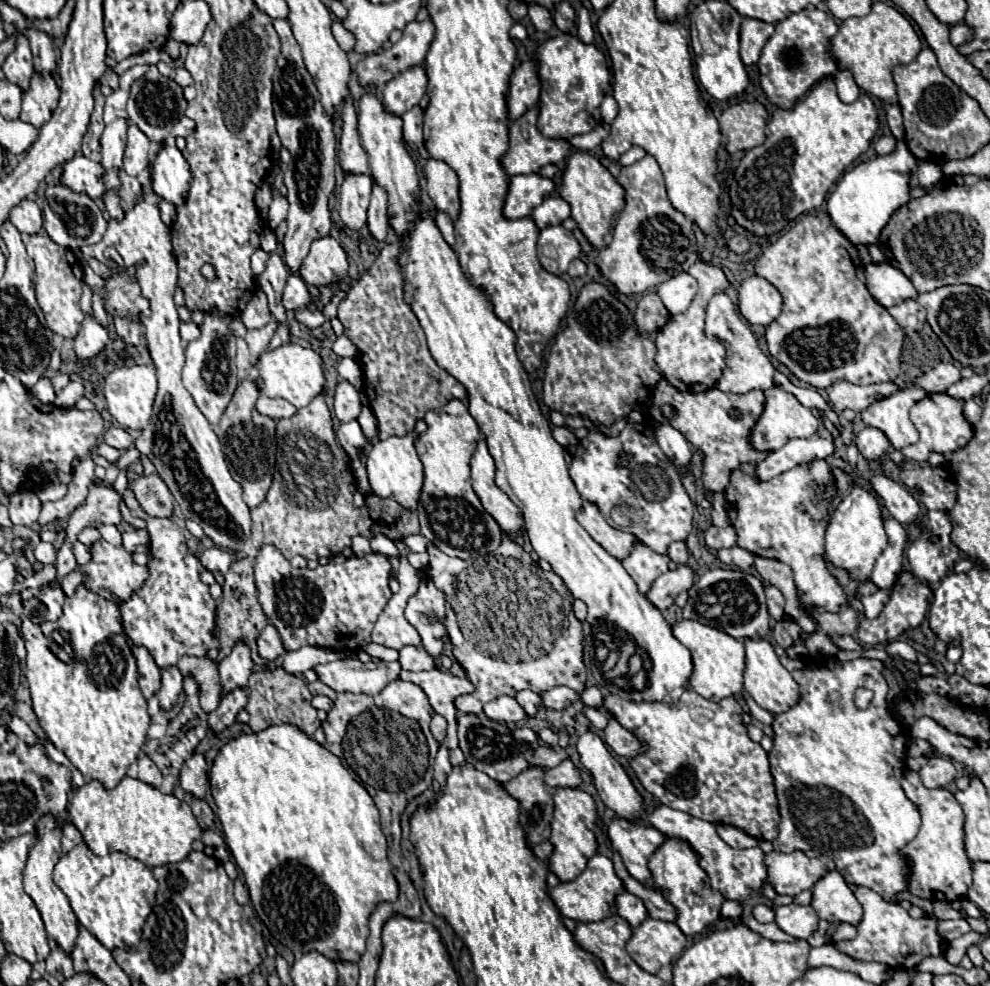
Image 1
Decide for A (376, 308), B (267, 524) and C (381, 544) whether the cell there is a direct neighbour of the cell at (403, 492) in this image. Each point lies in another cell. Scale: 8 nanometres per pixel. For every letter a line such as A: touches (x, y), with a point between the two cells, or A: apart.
A: touches (403, 434)
B: touches (395, 501)
C: apart

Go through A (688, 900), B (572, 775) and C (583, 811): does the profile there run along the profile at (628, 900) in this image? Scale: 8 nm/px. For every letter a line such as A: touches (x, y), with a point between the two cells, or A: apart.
A: apart
B: apart
C: apart

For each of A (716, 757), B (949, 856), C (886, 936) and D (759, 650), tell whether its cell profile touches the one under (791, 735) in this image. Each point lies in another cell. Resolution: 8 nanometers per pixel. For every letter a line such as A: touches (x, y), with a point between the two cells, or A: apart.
A: touches (775, 795)
B: touches (917, 832)
C: touches (873, 891)
D: touches (795, 681)

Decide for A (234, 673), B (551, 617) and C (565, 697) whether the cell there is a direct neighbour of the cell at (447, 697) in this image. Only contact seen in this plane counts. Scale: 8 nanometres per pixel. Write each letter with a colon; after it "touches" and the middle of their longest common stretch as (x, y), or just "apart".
A: apart
B: touches (465, 694)
C: apart

